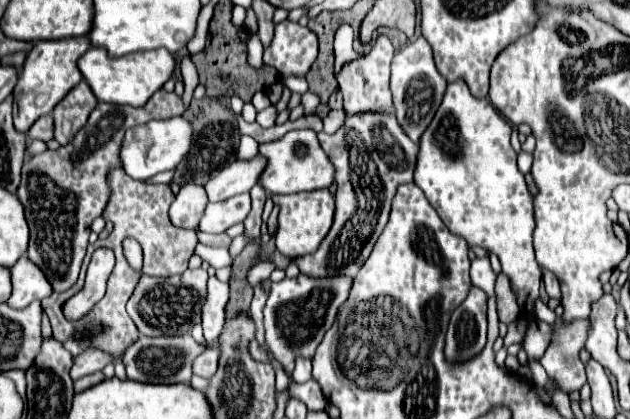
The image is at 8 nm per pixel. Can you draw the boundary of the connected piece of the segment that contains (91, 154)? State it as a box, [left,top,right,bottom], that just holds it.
[18,89,182,293]

